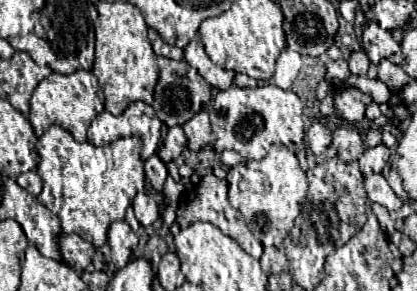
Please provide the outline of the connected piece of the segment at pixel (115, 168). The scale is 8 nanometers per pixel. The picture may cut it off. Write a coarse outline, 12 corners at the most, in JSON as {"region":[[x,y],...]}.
{"region":[[61,125],[37,141],[37,199],[95,247],[145,190],[139,137]]}

